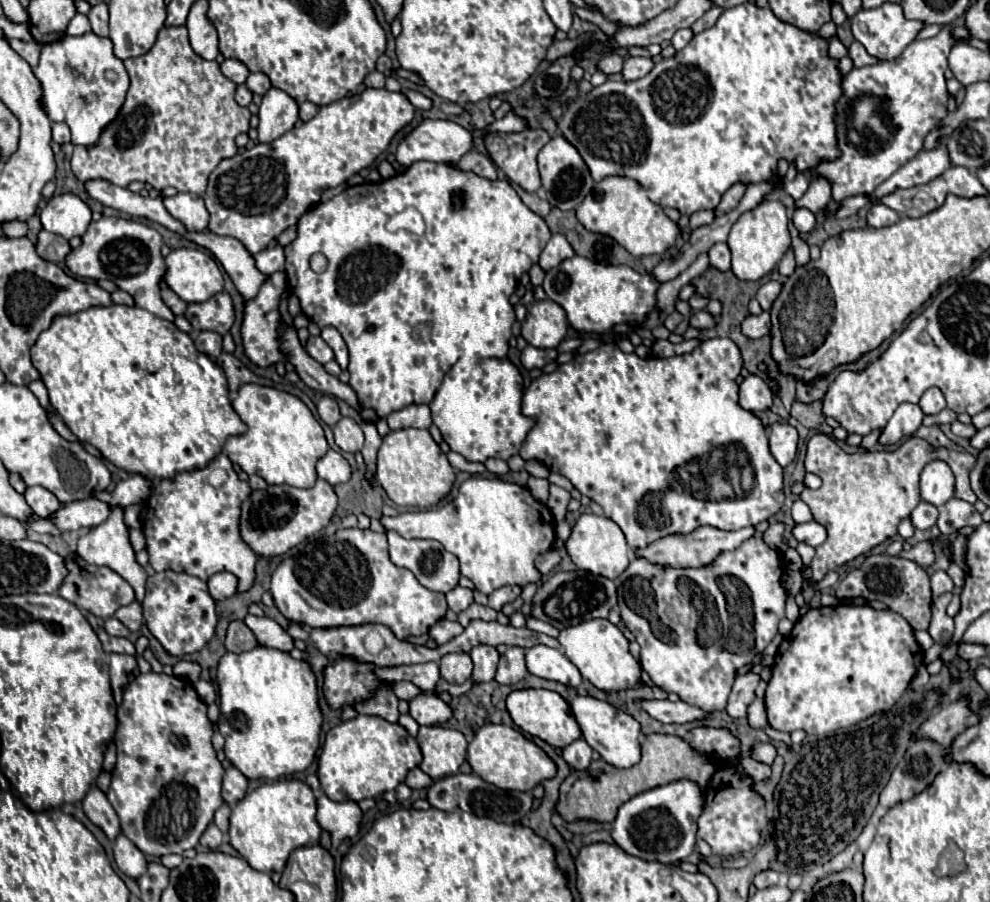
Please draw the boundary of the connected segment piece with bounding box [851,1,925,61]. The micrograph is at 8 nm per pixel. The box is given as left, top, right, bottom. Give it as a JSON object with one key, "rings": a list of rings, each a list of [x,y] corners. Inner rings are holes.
{"rings":[[[883,3],[875,9],[861,9],[851,19],[853,37],[865,45],[865,49],[883,61],[883,49],[885,59],[895,59],[901,55],[901,51],[917,37],[917,33],[925,27],[925,23],[909,21],[903,15],[901,5],[895,3]],[[859,23],[867,25],[867,31],[861,31]]]}

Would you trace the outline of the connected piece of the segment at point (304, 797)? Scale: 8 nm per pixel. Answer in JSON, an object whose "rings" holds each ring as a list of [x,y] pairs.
{"rings":[[[283,779],[265,783],[245,795],[231,811],[229,843],[239,855],[257,871],[281,873],[289,853],[303,845],[317,845],[321,827],[315,821],[317,803],[307,783],[297,779]]]}

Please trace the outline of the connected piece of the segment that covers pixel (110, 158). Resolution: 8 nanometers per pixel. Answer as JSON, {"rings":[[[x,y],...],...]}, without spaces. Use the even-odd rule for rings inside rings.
{"rings":[[[163,27],[155,45],[139,57],[125,59],[125,69],[131,77],[131,87],[119,115],[101,131],[95,147],[75,147],[71,157],[71,169],[79,181],[107,179],[119,187],[127,187],[131,181],[153,185],[157,191],[175,187],[181,193],[203,195],[209,173],[221,159],[237,153],[235,137],[249,131],[251,113],[247,107],[239,107],[233,99],[237,85],[227,79],[217,61],[199,59],[189,45],[185,27]]]}

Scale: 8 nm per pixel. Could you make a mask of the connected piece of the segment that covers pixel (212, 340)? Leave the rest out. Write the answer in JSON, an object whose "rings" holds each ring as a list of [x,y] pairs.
{"rings":[[[201,331],[197,337],[195,337],[195,347],[205,353],[207,357],[215,359],[219,357],[219,353],[223,351],[221,349],[221,335],[215,333],[215,331]]]}

